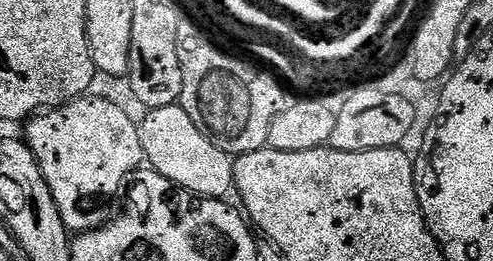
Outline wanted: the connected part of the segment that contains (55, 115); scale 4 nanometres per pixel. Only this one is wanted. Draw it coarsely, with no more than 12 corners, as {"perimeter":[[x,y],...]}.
{"perimeter":[[84,95],[26,122],[68,230],[144,164],[139,125]]}

